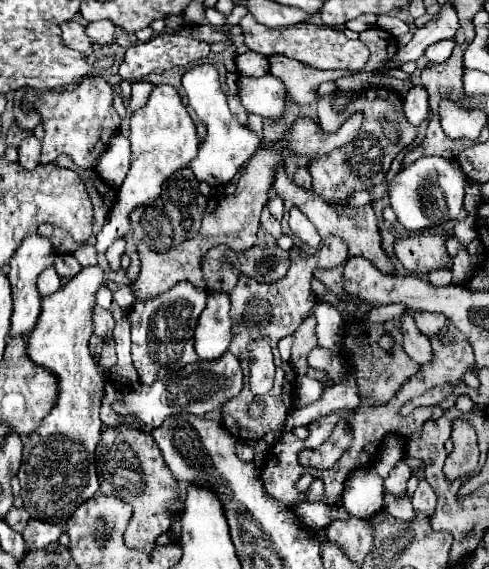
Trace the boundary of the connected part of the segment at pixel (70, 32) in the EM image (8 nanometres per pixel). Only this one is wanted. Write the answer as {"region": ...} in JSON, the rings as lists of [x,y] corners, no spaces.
{"region":[[[74,20],[70,22],[64,22],[60,24],[60,30],[62,30],[62,42],[64,46],[72,48],[72,50],[78,50],[82,56],[88,56],[92,52],[92,42],[86,34],[86,28]]]}

